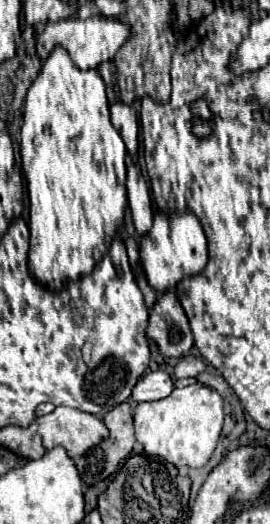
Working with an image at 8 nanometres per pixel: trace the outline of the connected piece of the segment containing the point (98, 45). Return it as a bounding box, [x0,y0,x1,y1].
[36,17,130,71]

